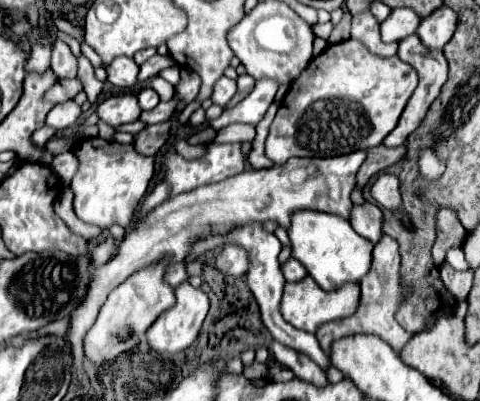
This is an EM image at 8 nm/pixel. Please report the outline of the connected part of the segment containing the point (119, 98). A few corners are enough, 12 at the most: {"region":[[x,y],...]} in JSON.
{"region":[[113,95],[97,107],[111,127],[141,115],[135,95]]}

